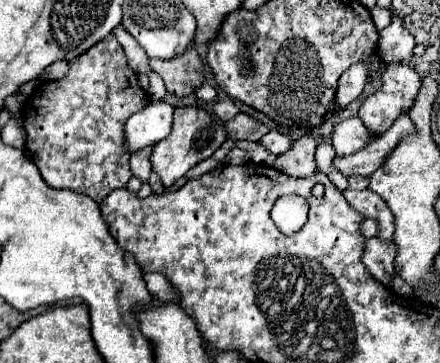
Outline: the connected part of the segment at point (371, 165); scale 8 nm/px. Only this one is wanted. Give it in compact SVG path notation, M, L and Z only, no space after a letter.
M409 116L397 118L397 122L383 134L377 136L373 142L363 146L359 152L343 158L335 158L333 164L343 176L349 174L361 174L361 176L371 176L385 160L387 156L395 150L395 146L405 140L409 134L415 134L415 124L411 122Z

